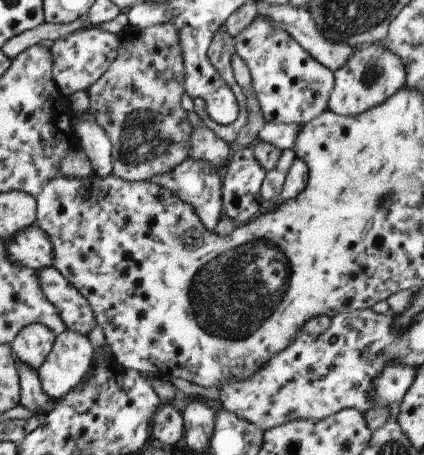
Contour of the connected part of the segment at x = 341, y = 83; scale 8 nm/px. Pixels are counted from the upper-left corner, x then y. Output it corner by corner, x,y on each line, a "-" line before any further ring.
377,42
359,45
347,64
334,72
334,87
328,100
328,109
349,118
359,116
397,94
405,86
406,77
401,58
387,50
383,44

